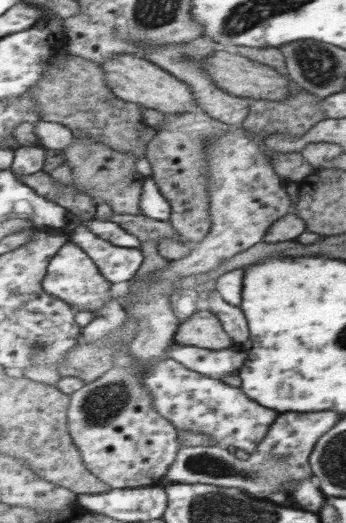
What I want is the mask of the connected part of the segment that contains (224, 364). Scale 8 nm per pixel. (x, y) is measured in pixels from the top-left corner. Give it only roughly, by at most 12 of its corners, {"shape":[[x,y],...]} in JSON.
{"shape":[[174,341],[167,357],[224,381],[239,376],[248,354]]}

